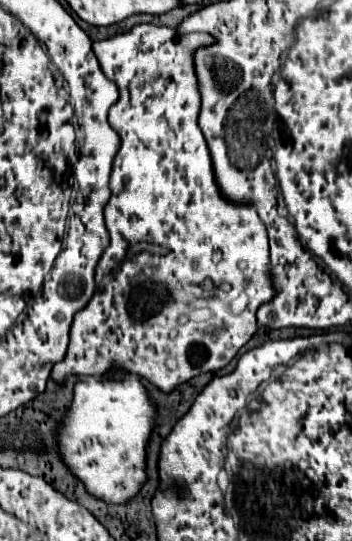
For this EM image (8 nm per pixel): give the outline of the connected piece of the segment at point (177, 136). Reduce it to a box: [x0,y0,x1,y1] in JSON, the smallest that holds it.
[51,23,277,393]

